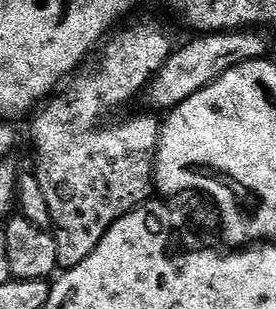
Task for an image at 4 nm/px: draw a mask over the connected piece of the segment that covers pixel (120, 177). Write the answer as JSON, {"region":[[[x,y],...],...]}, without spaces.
{"region":[[[135,21],[121,29],[110,34],[109,40],[98,50],[99,58],[80,68],[77,76],[70,82],[72,85],[67,90],[64,88],[56,92],[38,110],[40,113],[35,119],[35,149],[39,152],[37,176],[41,191],[45,191],[45,200],[49,202],[51,229],[59,252],[59,269],[63,271],[77,267],[82,261],[89,259],[89,255],[97,251],[101,239],[105,239],[109,227],[113,227],[113,223],[117,223],[140,205],[147,204],[157,189],[155,150],[159,147],[160,118],[131,117],[120,125],[103,125],[99,117],[107,117],[114,109],[129,104],[142,89],[144,92],[150,86],[171,58],[171,33],[159,21]]]}

